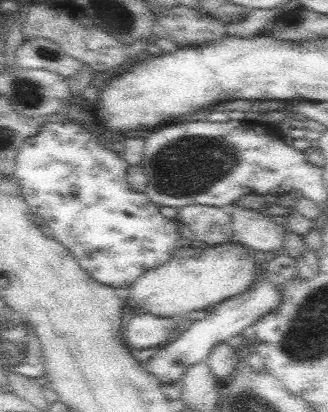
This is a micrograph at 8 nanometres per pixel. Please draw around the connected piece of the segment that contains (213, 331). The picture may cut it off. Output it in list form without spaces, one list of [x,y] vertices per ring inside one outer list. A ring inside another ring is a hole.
[[[259,275],[255,284],[250,286],[244,293],[231,297],[230,299],[221,301],[215,305],[214,309],[208,311],[208,316],[202,320],[196,320],[188,330],[174,341],[168,341],[164,349],[160,349],[147,365],[150,375],[158,377],[158,381],[162,381],[164,385],[177,384],[184,379],[186,371],[190,371],[190,367],[198,365],[198,363],[207,363],[212,350],[224,341],[228,342],[232,337],[241,335],[253,323],[260,320],[261,317],[267,316],[270,312],[276,311],[282,303],[283,297],[279,287],[262,275]]]

